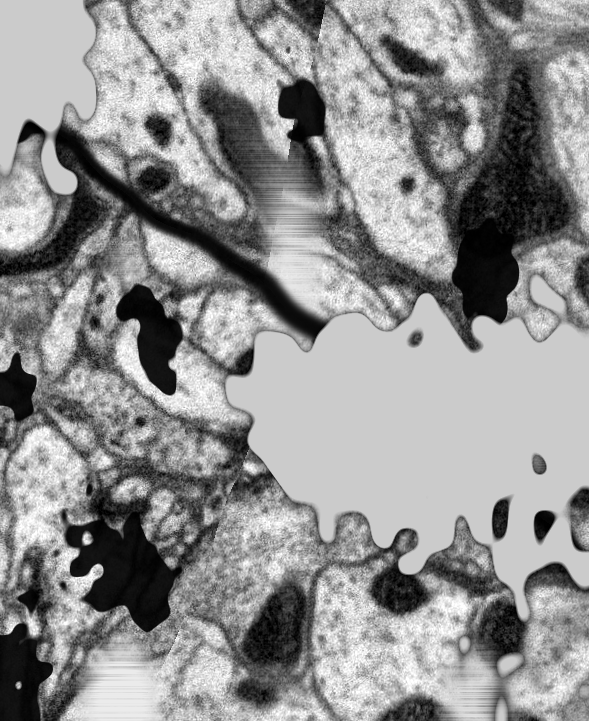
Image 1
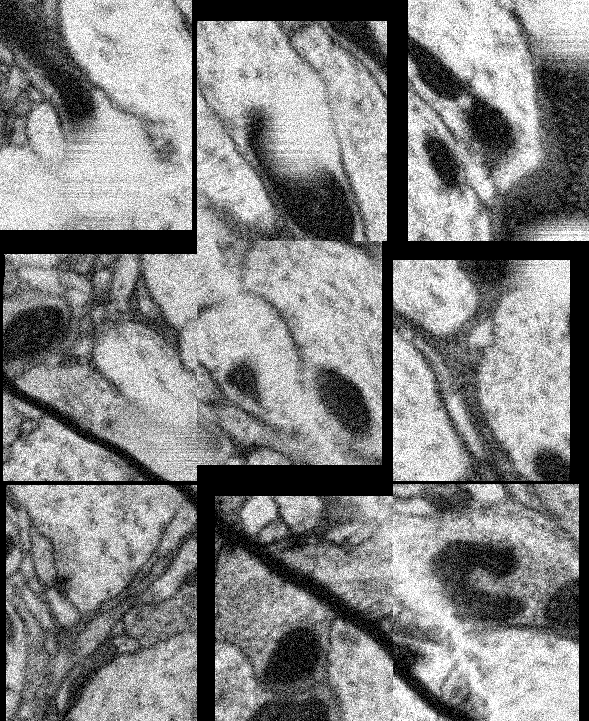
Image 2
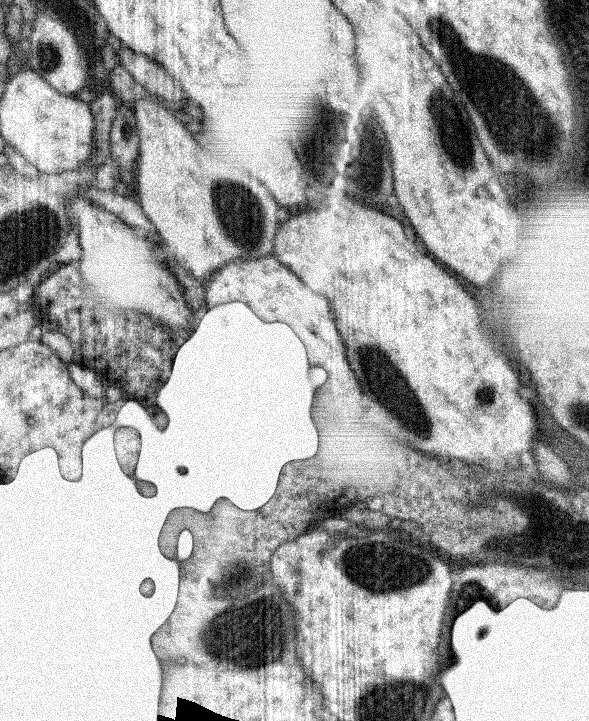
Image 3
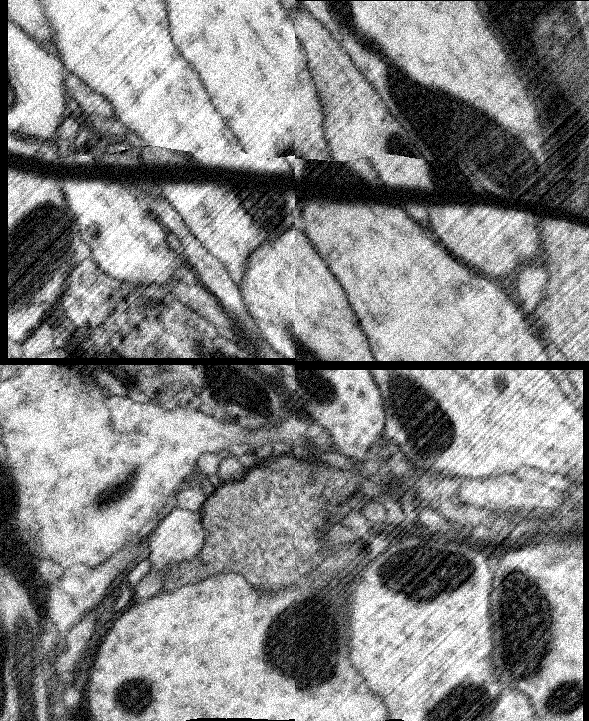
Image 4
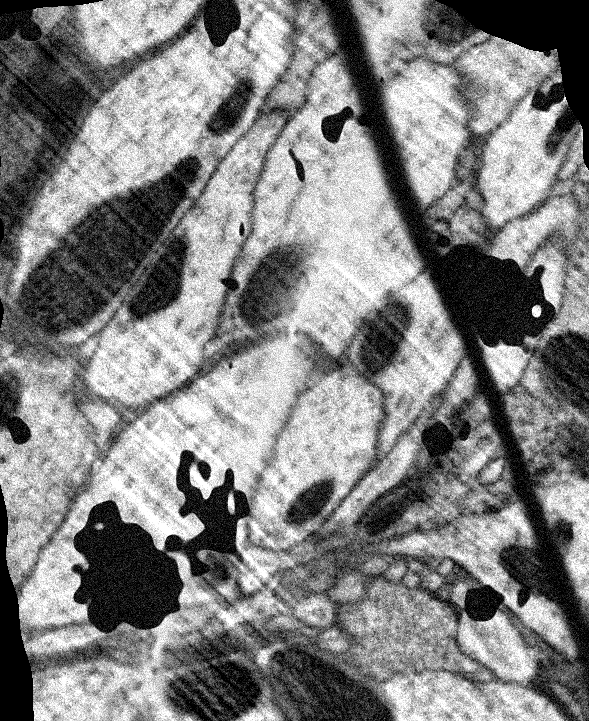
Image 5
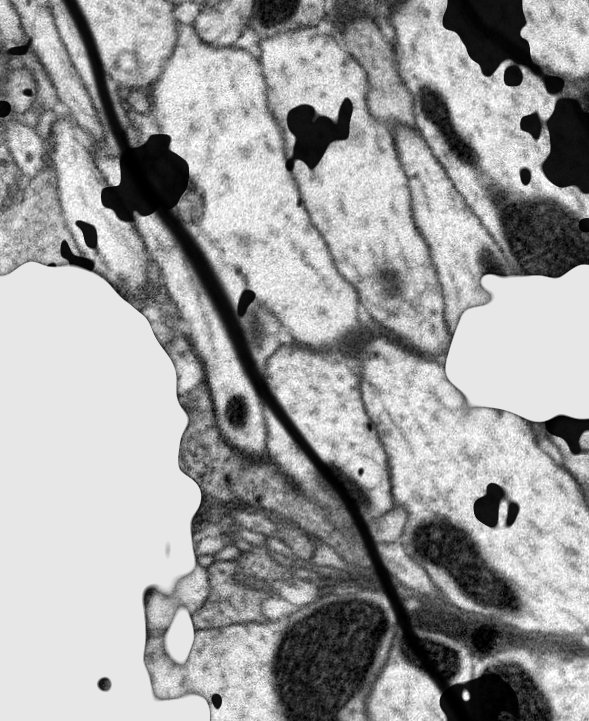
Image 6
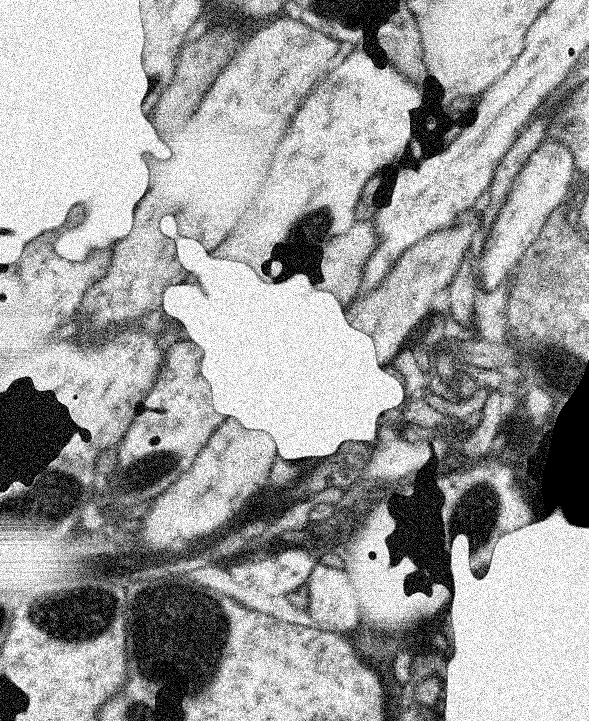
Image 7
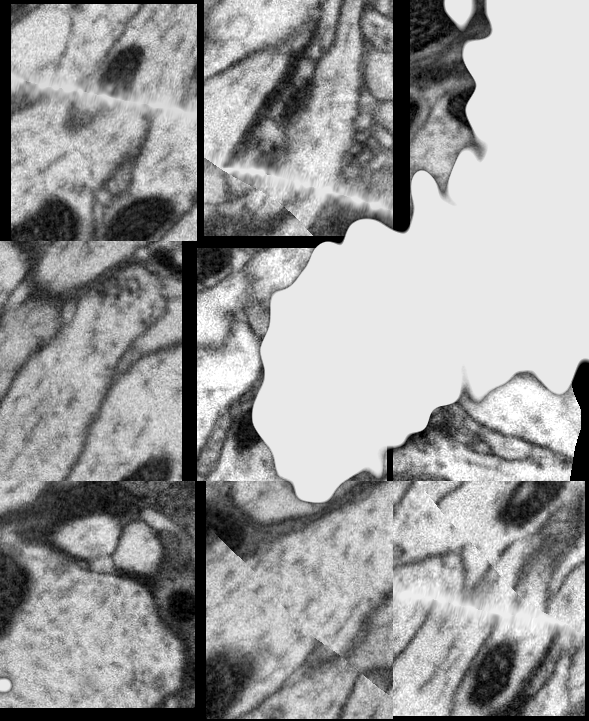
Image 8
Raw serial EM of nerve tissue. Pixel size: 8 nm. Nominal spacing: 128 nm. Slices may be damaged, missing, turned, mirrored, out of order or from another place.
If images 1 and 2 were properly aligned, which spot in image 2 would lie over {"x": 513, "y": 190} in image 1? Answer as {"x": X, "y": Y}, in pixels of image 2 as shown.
{"x": 536, "y": 203}

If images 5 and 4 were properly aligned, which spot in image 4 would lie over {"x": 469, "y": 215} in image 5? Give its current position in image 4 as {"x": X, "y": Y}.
{"x": 81, "y": 131}

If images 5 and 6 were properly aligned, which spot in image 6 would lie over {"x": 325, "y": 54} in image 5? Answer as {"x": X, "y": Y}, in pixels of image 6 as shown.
{"x": 346, "y": 40}

